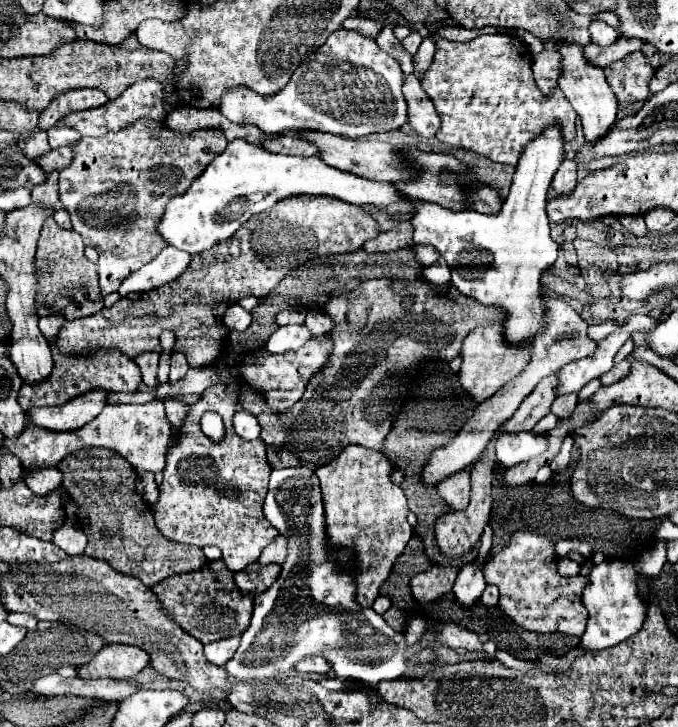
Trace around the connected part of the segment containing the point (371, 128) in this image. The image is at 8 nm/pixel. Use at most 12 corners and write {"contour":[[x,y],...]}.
{"contour":[[335,30],[265,98],[219,112],[265,134],[401,128],[403,72],[373,36]]}

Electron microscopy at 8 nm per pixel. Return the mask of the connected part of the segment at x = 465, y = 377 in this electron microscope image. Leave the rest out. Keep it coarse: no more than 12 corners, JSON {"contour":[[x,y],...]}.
{"contour":[[503,322],[463,340],[461,386],[491,398],[531,360],[503,344]]}

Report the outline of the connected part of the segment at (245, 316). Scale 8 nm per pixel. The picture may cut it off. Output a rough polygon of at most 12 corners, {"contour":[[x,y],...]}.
{"contour":[[239,304],[227,308],[223,316],[229,330],[245,332],[251,324],[251,312]]}

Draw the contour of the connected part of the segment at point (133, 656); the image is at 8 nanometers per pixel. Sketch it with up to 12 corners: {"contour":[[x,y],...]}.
{"contour":[[105,644],[81,678],[127,680],[149,664],[147,652]]}

